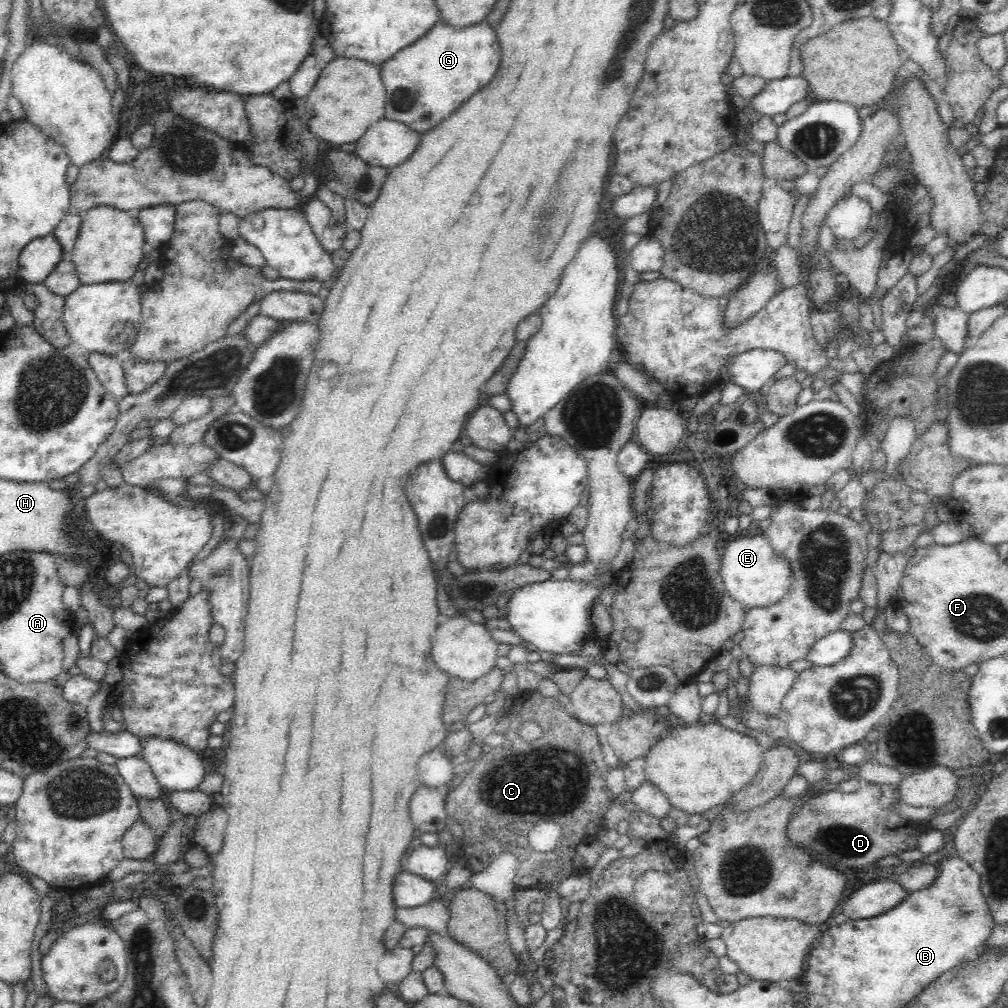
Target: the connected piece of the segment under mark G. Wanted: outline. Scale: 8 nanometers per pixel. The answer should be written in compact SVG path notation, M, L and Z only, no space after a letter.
M442 21L436 22L416 44L396 52L380 66L380 74L385 88L384 117L398 121L419 133L432 130L444 118L448 118L462 102L466 102L472 94L476 94L482 86L486 86L500 66L500 44L496 40L490 24L480 22L468 28L450 28Z

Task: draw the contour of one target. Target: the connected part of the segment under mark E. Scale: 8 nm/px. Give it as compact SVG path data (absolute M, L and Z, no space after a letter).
M761 533L732 540L721 556L720 572L730 596L744 609L767 607L780 602L795 583L793 570L786 557L774 552Z

